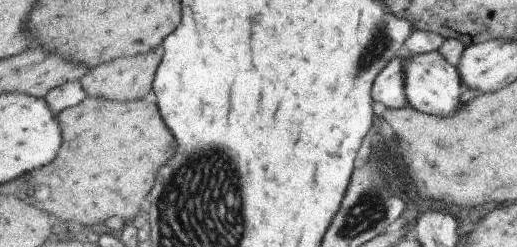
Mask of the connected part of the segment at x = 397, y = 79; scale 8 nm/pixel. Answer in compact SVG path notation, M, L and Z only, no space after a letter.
M409 52L395 57L388 65L378 73L374 81L373 96L376 103L382 103L387 109L402 109L411 107L406 97L406 73L404 65L410 61Z

